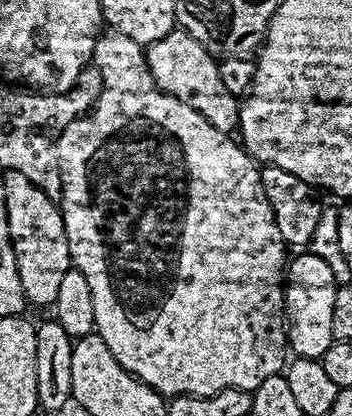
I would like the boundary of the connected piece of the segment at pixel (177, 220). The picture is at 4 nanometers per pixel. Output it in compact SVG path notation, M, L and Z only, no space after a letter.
M112 29L102 30L95 41L91 63L92 66L99 69L99 73L101 74L101 92L97 98L97 103L85 115L80 115L78 119L71 121L71 125L67 125L67 129L63 129L63 133L57 142L57 152L59 153L59 169L63 177L63 189L61 190L59 206L65 232L67 233L69 258L75 270L83 273L83 277L87 277L87 286L91 288L91 302L95 304L96 334L101 335L103 341L107 341L107 349L111 349L115 361L119 361L119 365L123 365L123 369L130 371L136 379L143 381L151 389L158 391L160 395L166 397L175 395L214 395L228 387L238 387L244 391L253 392L263 381L267 381L267 377L278 374L287 363L287 358L285 359L285 351L287 355L287 316L285 313L287 248L283 237L279 237L279 225L275 225L275 213L271 213L271 205L263 193L261 167L248 155L244 147L241 146L240 142L232 134L224 135L223 133L219 133L219 129L215 129L215 125L211 125L211 121L207 121L207 117L203 117L195 109L191 109L191 105L183 105L183 101L179 101L175 97L171 97L167 93L160 91L153 83L153 78L149 72L149 66L145 60L145 47L135 41L131 41L131 37L127 37L127 33L119 33Z

